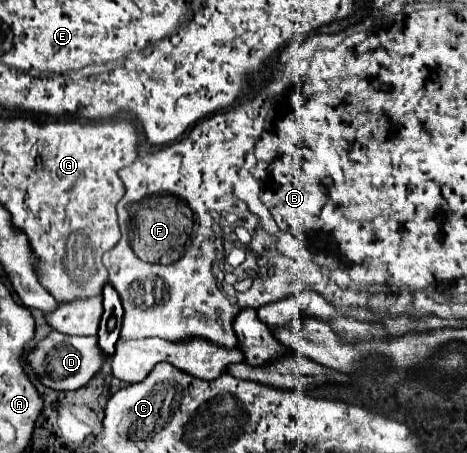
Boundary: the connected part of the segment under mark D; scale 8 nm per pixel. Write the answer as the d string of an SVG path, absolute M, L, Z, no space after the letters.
M54 330L46 340L26 354L26 364L32 370L32 376L40 376L46 386L54 390L78 390L100 372L108 358L110 356L100 356L100 348L96 348L96 336L64 336L62 332Z

